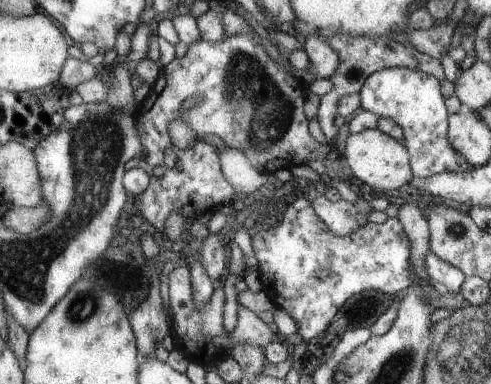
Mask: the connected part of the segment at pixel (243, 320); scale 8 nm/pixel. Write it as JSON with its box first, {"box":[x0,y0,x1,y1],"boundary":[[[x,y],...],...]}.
{"box":[229,305,273,348],"boundary":[[[238,305],[237,326],[230,333],[229,338],[233,344],[250,344],[265,348],[272,343],[273,332],[262,318],[259,318],[255,312]]]}

